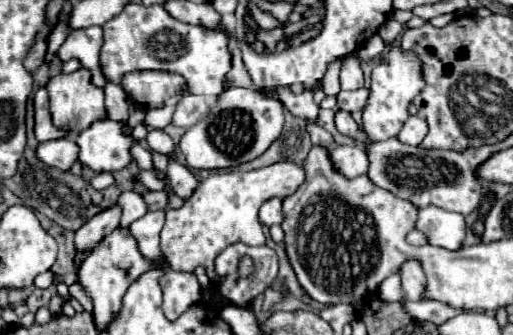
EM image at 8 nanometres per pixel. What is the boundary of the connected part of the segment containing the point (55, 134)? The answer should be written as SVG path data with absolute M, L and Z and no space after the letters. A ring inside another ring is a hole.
M41 87L35 93L35 137L41 143L51 141L51 139L69 137L69 131L53 125L53 119L51 119L51 113L49 113L49 95L47 95L45 87Z

